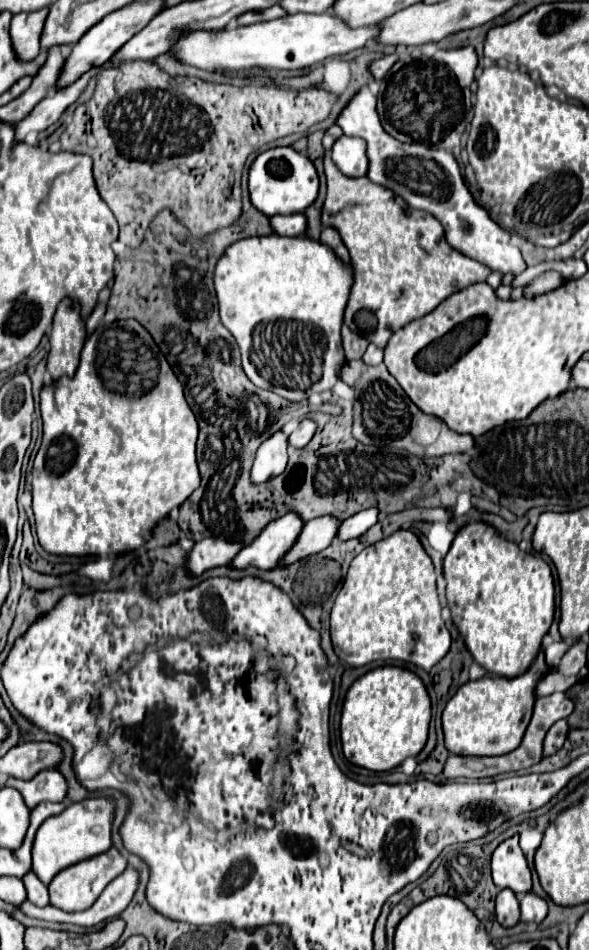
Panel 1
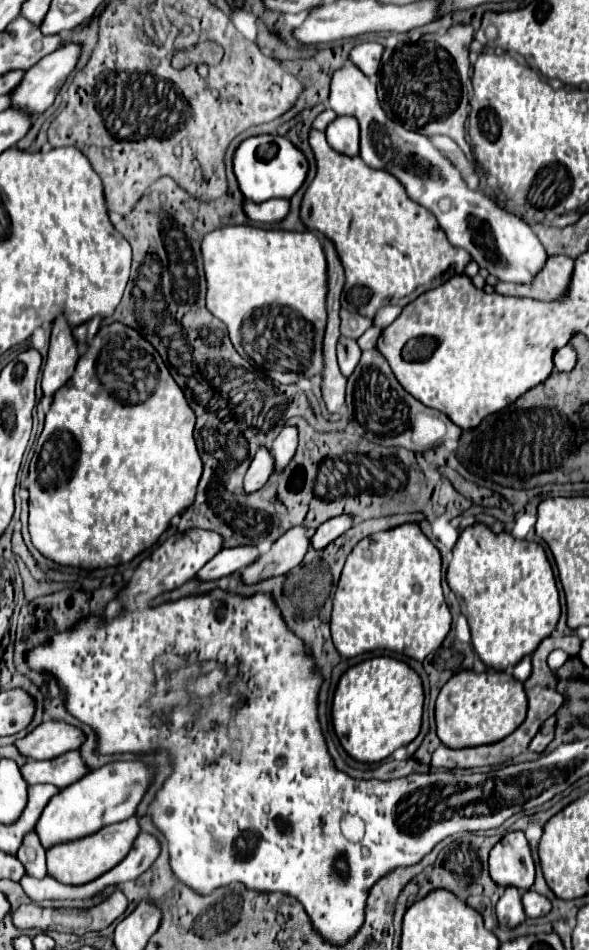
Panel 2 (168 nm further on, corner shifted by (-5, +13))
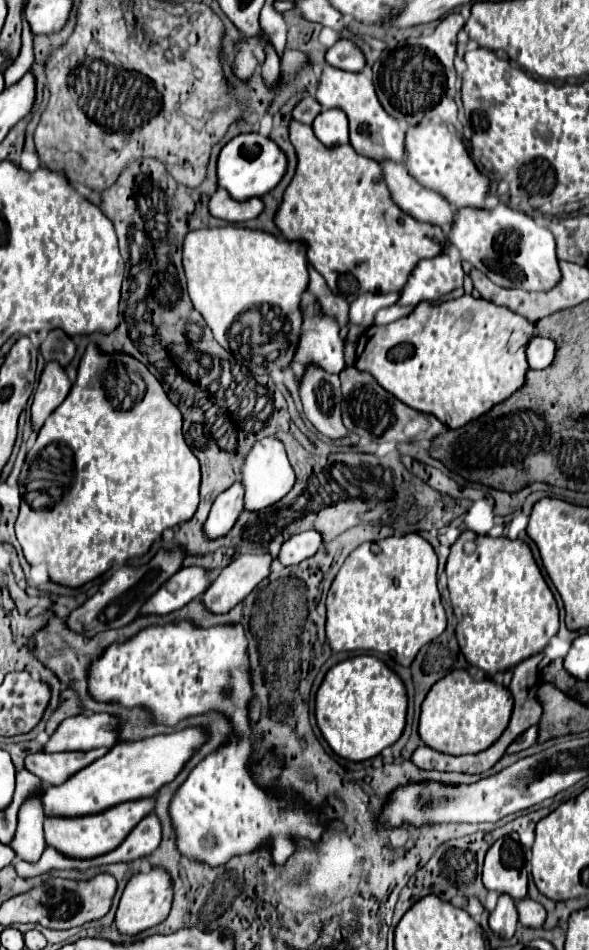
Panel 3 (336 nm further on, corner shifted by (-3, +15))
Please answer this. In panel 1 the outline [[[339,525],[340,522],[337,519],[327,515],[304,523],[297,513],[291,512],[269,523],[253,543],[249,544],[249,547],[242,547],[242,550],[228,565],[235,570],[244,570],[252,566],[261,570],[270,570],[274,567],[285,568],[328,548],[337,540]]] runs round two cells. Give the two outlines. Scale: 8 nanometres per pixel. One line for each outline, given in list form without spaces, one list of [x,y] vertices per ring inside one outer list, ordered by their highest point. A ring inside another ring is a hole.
[[[291,512],[273,520],[249,547],[242,547],[228,565],[235,570],[252,566],[261,570],[277,567],[278,561],[296,544],[301,528],[304,528],[304,522],[297,513]]]
[[[320,516],[304,523],[296,544],[293,544],[285,556],[278,561],[278,568],[285,568],[308,556],[322,552],[336,541],[340,522],[332,516]]]

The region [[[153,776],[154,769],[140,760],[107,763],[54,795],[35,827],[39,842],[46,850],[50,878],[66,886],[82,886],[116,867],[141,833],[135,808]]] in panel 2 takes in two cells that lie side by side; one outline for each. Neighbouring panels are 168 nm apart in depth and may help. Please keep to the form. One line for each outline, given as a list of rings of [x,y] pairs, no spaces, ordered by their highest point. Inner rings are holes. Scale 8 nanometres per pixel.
[[[140,760],[107,763],[104,767],[89,771],[77,783],[61,789],[46,804],[35,827],[39,842],[45,850],[61,846],[77,839],[89,838],[108,826],[135,816],[135,808],[153,781],[154,769]]]
[[[132,816],[120,823],[115,823],[114,826],[106,827],[105,830],[100,830],[95,835],[89,835],[89,838],[51,847],[46,850],[47,873],[50,878],[66,886],[82,886],[90,883],[116,867],[128,855],[136,837],[141,833],[140,829],[137,818]]]

